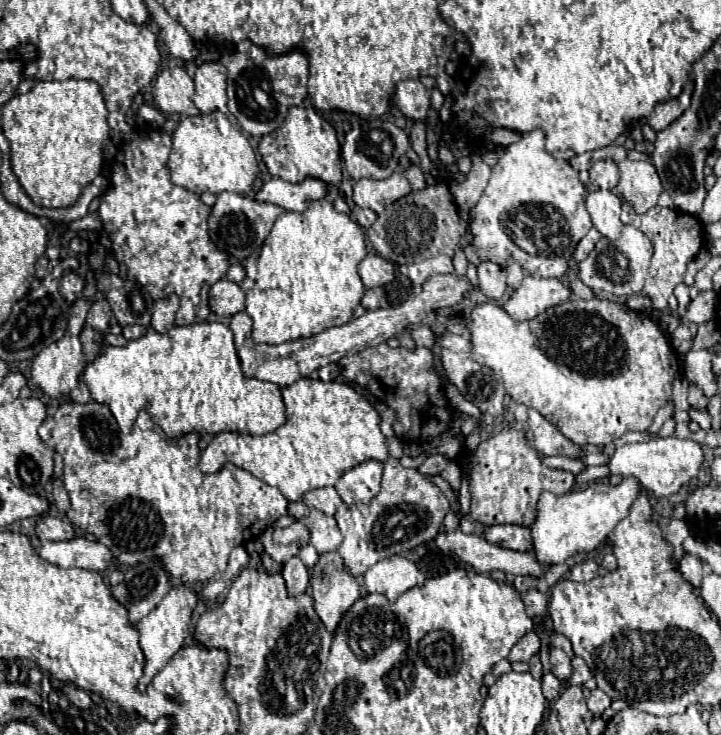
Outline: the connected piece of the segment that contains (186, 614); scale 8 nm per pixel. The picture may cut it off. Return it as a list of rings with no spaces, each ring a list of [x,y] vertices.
[[[174,586],[164,600],[148,614],[144,616],[138,624],[136,630],[140,632],[140,648],[144,652],[146,664],[144,664],[144,676],[138,682],[138,692],[144,692],[146,686],[152,682],[152,678],[174,658],[174,654],[184,646],[184,638],[191,636],[190,624],[192,620],[192,610],[196,608],[198,598],[196,594],[186,588],[186,586]]]

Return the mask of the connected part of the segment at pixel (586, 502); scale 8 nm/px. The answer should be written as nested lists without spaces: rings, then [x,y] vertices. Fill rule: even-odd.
[[[624,478],[618,486],[598,480],[590,482],[578,492],[568,492],[562,496],[542,492],[536,506],[536,518],[530,524],[532,554],[542,566],[552,566],[568,560],[576,552],[592,552],[602,540],[612,534],[614,526],[628,516],[638,492],[640,484],[636,478]]]

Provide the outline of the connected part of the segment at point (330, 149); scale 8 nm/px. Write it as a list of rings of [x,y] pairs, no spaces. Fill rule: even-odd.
[[[292,106],[284,124],[274,132],[266,134],[260,140],[258,152],[272,176],[278,176],[286,182],[302,182],[304,178],[320,178],[328,184],[340,184],[342,168],[340,168],[340,144],[336,140],[334,128],[324,122],[324,118],[306,106]]]

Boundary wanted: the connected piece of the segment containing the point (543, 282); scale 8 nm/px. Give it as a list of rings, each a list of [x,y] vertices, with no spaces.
[[[526,274],[522,286],[504,304],[504,310],[514,320],[532,320],[546,308],[566,302],[570,294],[572,290],[558,278],[532,278]]]

